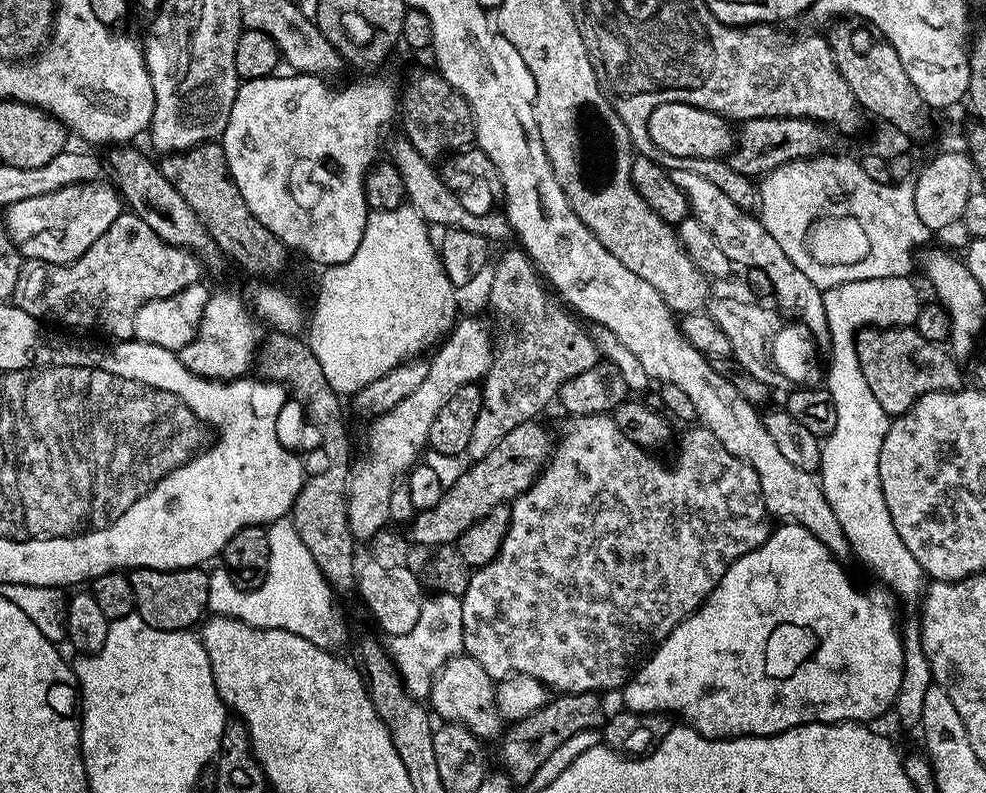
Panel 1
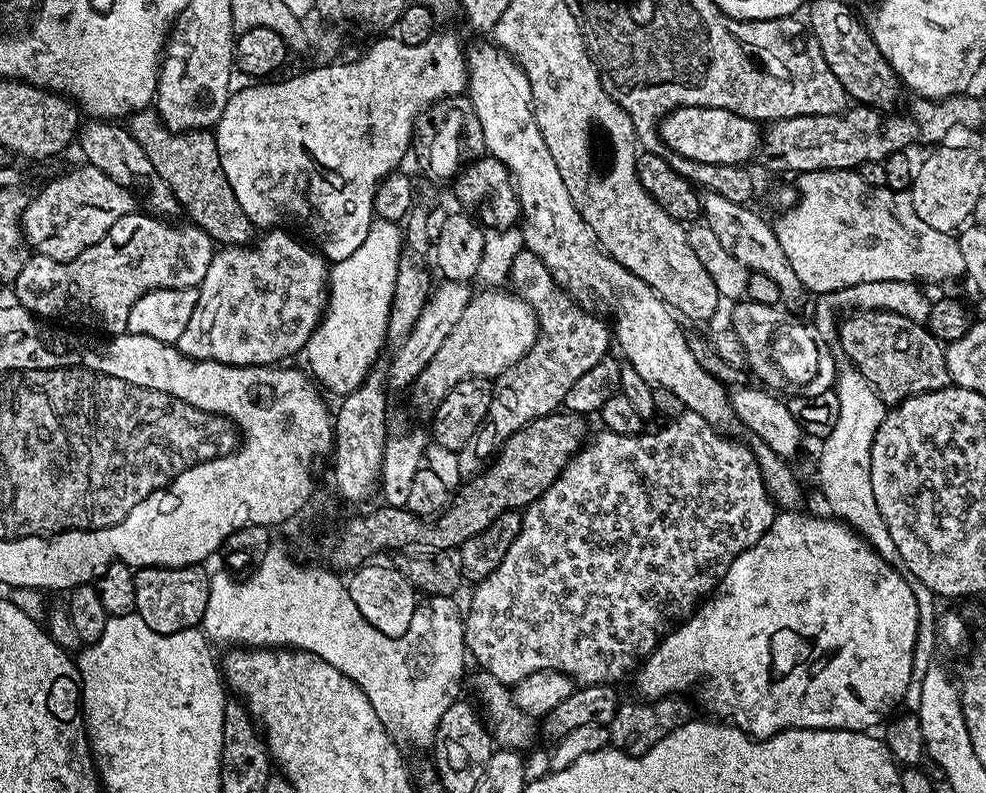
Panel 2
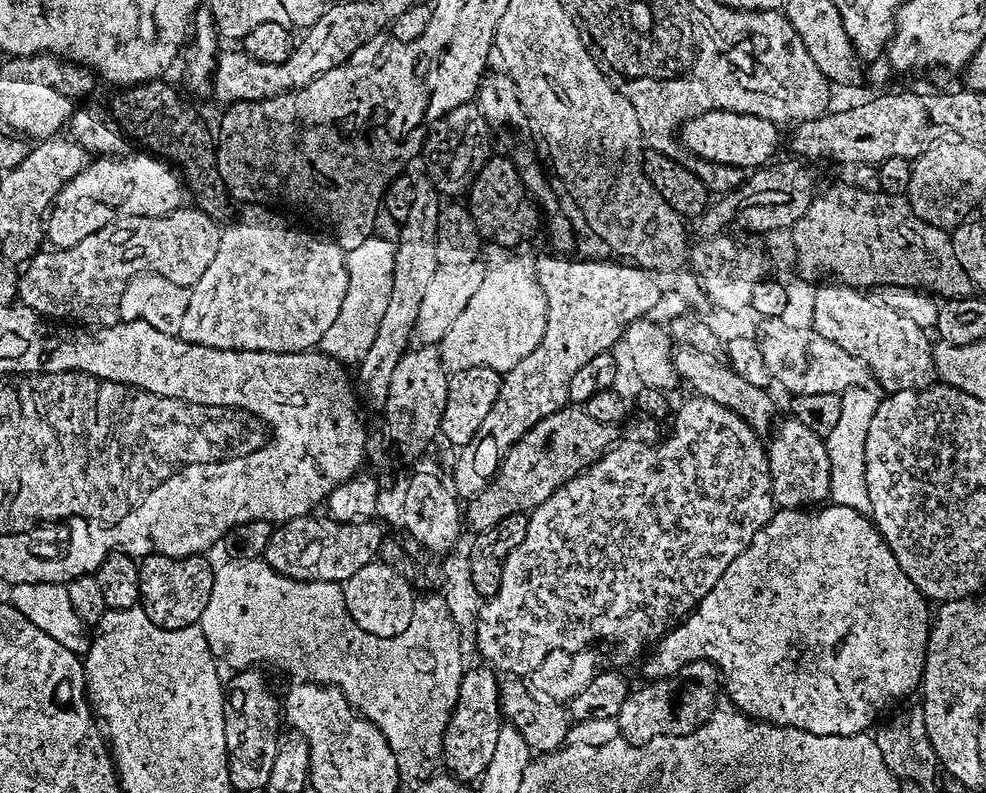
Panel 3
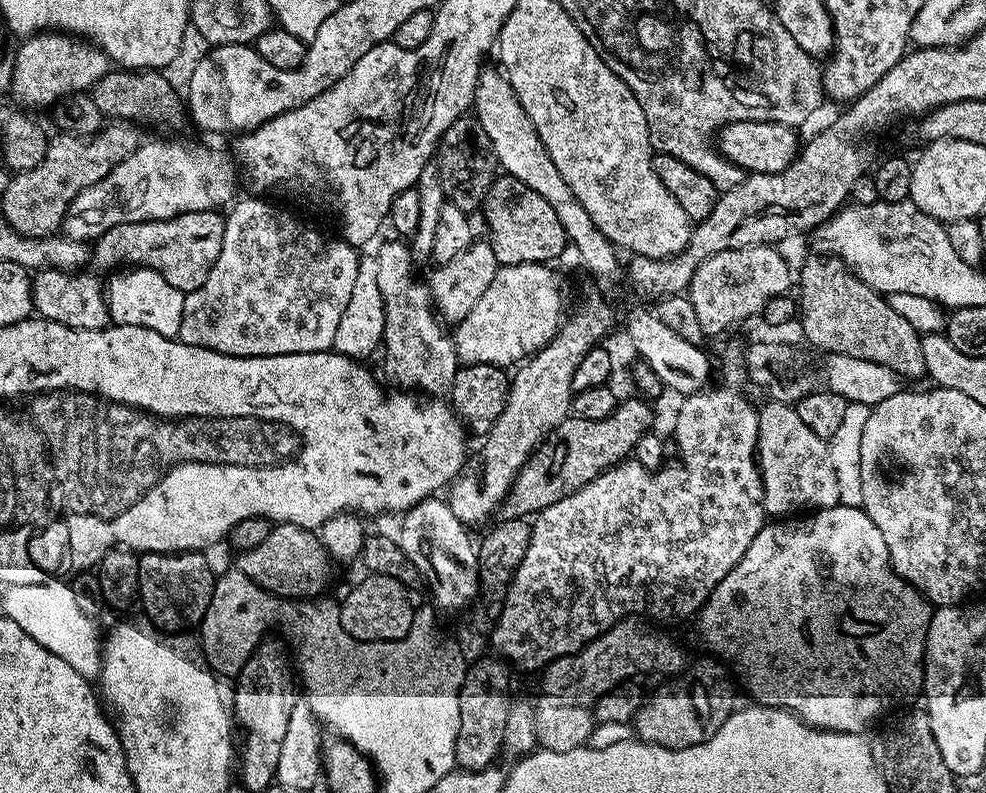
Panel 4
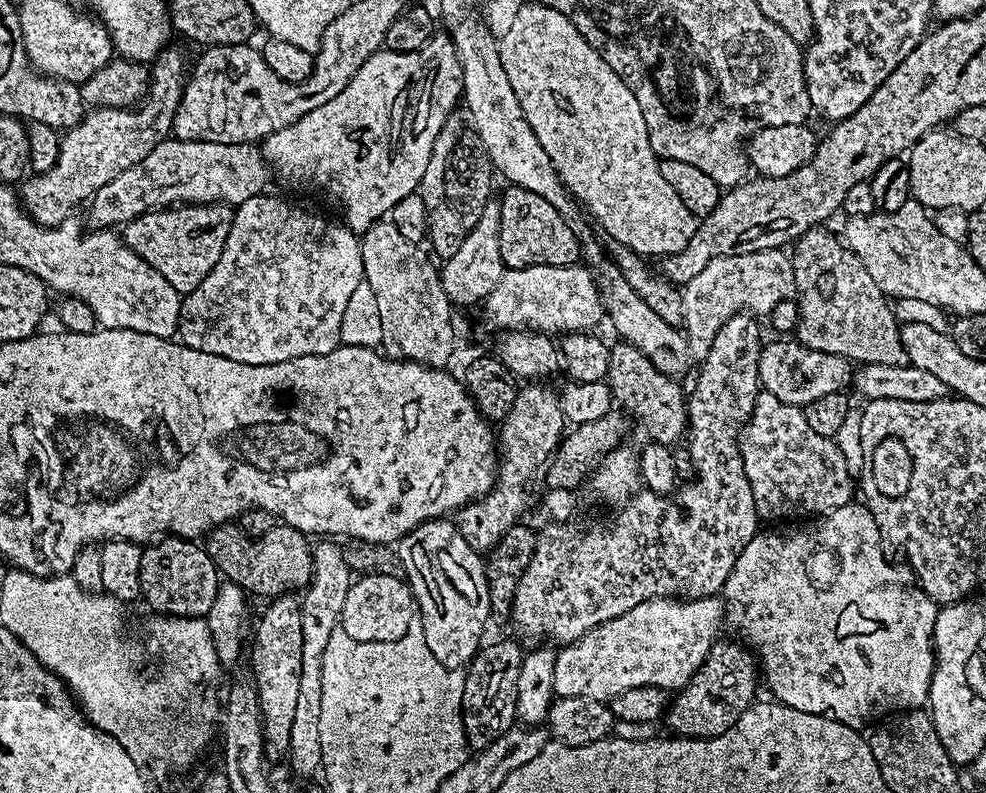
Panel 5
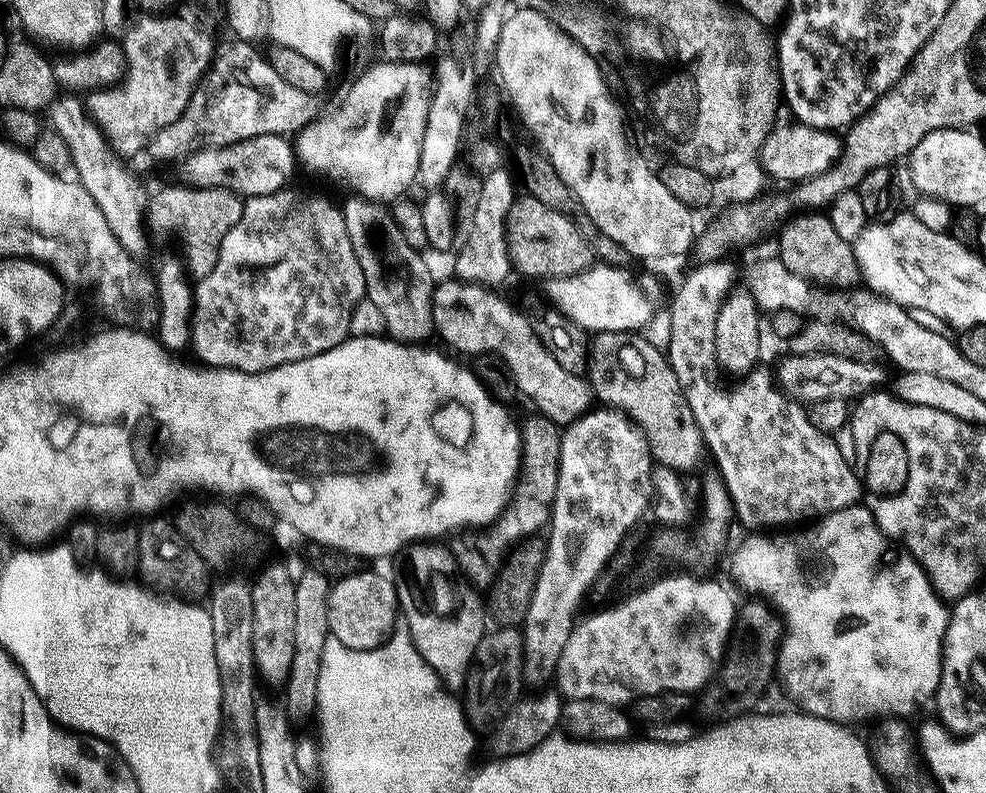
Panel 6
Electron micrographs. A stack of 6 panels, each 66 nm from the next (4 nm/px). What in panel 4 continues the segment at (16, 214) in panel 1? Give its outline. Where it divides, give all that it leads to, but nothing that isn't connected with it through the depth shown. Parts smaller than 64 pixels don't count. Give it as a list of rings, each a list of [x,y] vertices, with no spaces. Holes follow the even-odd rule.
[[[168,140],[141,143],[140,148],[134,150],[134,154],[130,154],[130,158],[114,166],[114,170],[110,170],[106,178],[82,190],[82,194],[78,194],[78,198],[74,198],[74,202],[68,204],[68,212],[64,216],[62,225],[63,235],[70,240],[95,242],[102,234],[106,234],[106,230],[119,224],[143,220],[169,220],[187,212],[211,212],[223,209],[223,204],[231,205],[237,195],[235,194],[237,169],[233,161],[229,160],[212,148],[188,149],[184,144],[171,144]]]

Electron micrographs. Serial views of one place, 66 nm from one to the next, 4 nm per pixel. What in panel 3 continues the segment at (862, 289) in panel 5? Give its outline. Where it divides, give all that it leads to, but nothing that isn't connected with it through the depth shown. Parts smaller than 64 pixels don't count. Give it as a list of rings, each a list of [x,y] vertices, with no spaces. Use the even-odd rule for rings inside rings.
[[[839,282],[821,283],[811,297],[810,311],[816,332],[842,346],[846,354],[854,354],[854,358],[861,360],[868,367],[871,379],[877,380],[885,393],[892,391],[892,376],[896,376],[896,368],[908,368],[912,356],[924,360],[925,329],[910,322],[910,318],[902,318],[898,310],[890,310],[890,306],[867,291]]]

